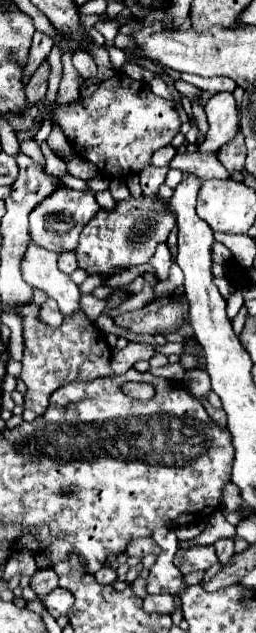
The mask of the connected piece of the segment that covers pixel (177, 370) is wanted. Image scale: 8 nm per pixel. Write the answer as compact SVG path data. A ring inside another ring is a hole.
M169 363L160 368L150 367L148 371L154 376L161 376L174 381L182 381L185 376L185 370L181 367L180 363Z

